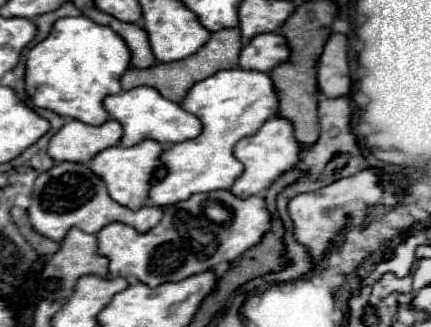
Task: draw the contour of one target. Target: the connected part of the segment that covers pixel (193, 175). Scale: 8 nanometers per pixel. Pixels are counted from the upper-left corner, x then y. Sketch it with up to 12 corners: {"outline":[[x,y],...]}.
{"outline":[[233,68],[197,82],[181,106],[203,122],[165,148],[149,202],[229,190],[233,154],[277,114],[269,74]]}

